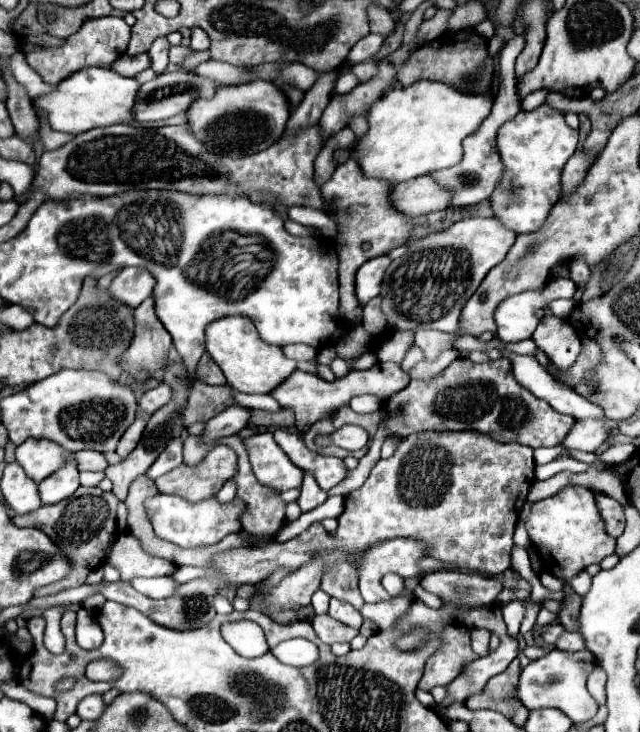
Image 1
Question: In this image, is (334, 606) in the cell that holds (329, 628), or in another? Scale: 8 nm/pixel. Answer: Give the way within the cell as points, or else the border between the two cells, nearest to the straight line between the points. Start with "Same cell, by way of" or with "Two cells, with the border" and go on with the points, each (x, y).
Two cells, with the border (328, 614), (337, 619), (337, 621), (341, 621), (341, 623), (359, 630)

